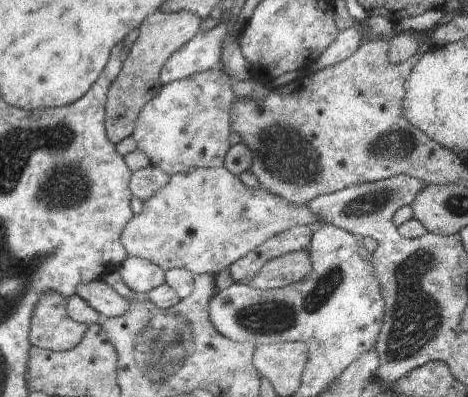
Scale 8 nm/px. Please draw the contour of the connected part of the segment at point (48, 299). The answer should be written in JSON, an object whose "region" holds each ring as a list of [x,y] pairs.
{"region":[[[47,291],[39,297],[34,308],[29,331],[28,339],[31,346],[49,349],[50,351],[66,351],[79,344],[89,325],[71,320],[66,313],[67,303],[68,299],[57,291]]]}

